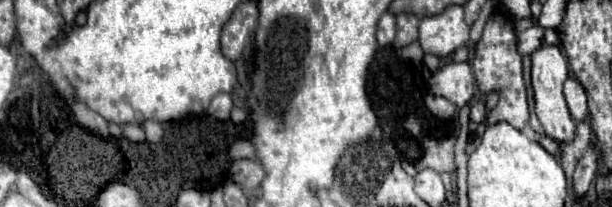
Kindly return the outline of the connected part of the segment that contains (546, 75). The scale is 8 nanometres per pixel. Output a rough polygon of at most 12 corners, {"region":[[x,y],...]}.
{"region":[[558,45],[530,55],[536,115],[546,137],[568,143],[568,61]]}

